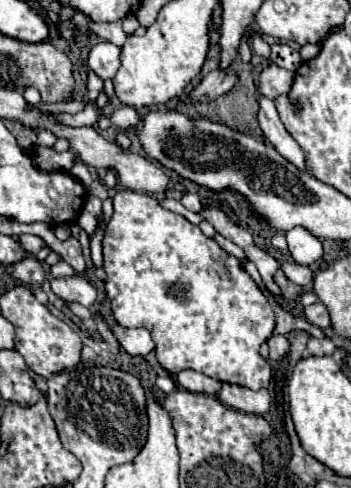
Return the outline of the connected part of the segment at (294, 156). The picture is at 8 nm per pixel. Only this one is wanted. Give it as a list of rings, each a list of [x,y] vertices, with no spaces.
[[[259,96],[259,126],[265,134],[265,138],[273,144],[273,148],[291,164],[295,164],[299,170],[307,170],[307,154],[305,150],[291,138],[291,134],[285,130],[283,122],[279,120],[279,114],[275,110],[273,100]]]

